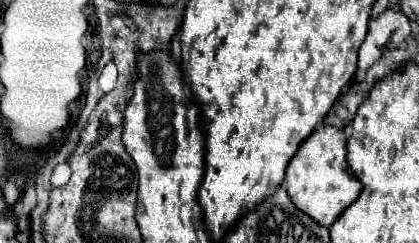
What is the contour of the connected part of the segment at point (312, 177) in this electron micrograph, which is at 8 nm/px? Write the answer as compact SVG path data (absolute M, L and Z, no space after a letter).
M322 126L314 130L298 148L294 158L286 168L286 188L304 214L320 222L322 226L332 226L334 220L358 198L362 184L350 172L346 164L346 134L336 126Z

